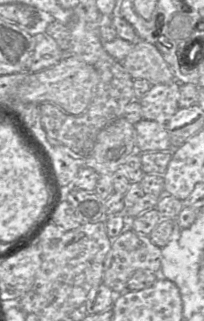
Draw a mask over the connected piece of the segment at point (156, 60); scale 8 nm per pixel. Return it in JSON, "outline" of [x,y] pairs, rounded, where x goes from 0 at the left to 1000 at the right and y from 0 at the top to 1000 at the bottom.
{"outline":[[[711,128],[657,137],[593,196],[652,249],[701,246],[745,268],[858,252],[853,227],[789,162]]]}

